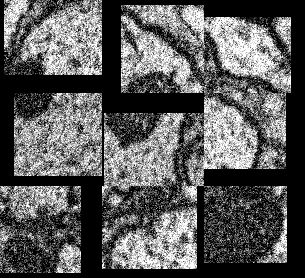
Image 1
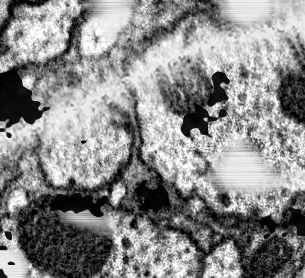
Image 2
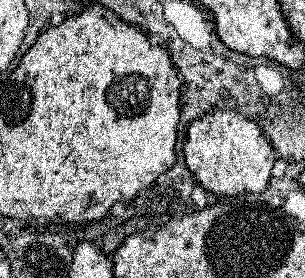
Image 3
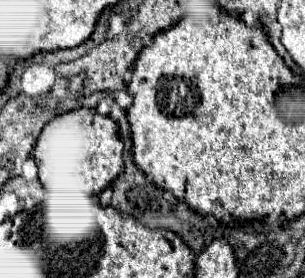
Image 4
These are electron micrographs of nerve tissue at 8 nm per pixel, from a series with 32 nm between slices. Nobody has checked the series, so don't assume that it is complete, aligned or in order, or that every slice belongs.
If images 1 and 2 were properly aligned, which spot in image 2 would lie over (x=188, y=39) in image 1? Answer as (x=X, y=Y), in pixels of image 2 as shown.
(x=125, y=42)

